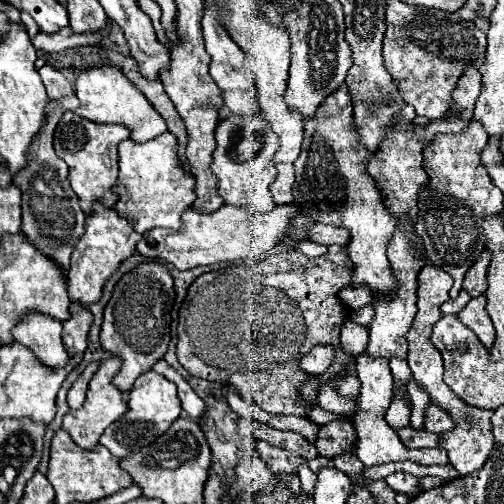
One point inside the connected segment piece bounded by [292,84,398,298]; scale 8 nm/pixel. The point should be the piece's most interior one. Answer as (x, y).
(332, 185)

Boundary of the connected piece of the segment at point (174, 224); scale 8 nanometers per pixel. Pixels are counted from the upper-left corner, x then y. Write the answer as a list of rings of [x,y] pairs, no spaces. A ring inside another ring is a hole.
[[[164,132],[162,136],[142,144],[124,140],[118,148],[118,156],[120,180],[114,190],[120,194],[120,200],[114,206],[116,212],[126,220],[136,220],[136,232],[140,234],[156,226],[178,230],[182,212],[192,206],[192,202],[196,200],[196,192],[194,176],[180,164],[176,136],[172,136],[172,132]]]

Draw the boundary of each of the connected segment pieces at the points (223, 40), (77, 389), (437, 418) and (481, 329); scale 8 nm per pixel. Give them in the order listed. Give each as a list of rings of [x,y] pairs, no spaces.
[[[208,6],[202,18],[202,32],[206,52],[212,56],[210,74],[220,90],[252,90],[250,78],[242,72],[244,52],[238,44],[232,42],[228,32],[218,22],[220,12],[216,6]]]
[[[92,362],[82,374],[80,374],[80,378],[72,384],[72,388],[70,388],[70,392],[68,392],[68,406],[70,408],[74,408],[74,410],[78,410],[82,404],[84,404],[84,400],[86,400],[86,390],[88,390],[88,382],[90,382],[90,378],[96,374],[96,370],[98,370],[98,362]]]
[[[430,402],[428,408],[426,408],[426,414],[424,414],[424,428],[428,432],[436,432],[436,434],[442,434],[442,432],[448,432],[456,426],[456,422],[450,418],[450,414],[440,408],[436,402]]]
[[[478,296],[478,298],[472,298],[466,308],[458,314],[458,318],[472,330],[476,332],[476,336],[480,338],[480,342],[486,346],[486,348],[492,348],[494,340],[496,340],[496,332],[494,332],[494,326],[492,326],[492,320],[486,312],[486,296]]]

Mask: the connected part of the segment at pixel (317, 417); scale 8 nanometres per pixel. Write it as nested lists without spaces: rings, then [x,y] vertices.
[[[364,350],[360,356],[358,356],[358,378],[362,382],[362,392],[358,396],[358,406],[352,414],[334,414],[334,412],[328,412],[324,408],[318,408],[318,406],[312,406],[312,412],[310,412],[310,420],[316,422],[318,426],[322,424],[330,424],[334,420],[350,420],[352,426],[354,426],[354,432],[356,432],[356,454],[358,454],[358,460],[364,464],[364,466],[376,466],[376,464],[384,464],[384,462],[400,462],[400,460],[414,460],[418,464],[426,464],[426,466],[432,466],[432,464],[448,464],[448,452],[444,448],[420,448],[420,450],[408,450],[398,434],[386,424],[384,420],[384,414],[392,402],[392,384],[394,384],[394,378],[392,378],[392,372],[390,372],[390,366],[388,362],[384,362],[382,358],[370,358],[370,354]]]

